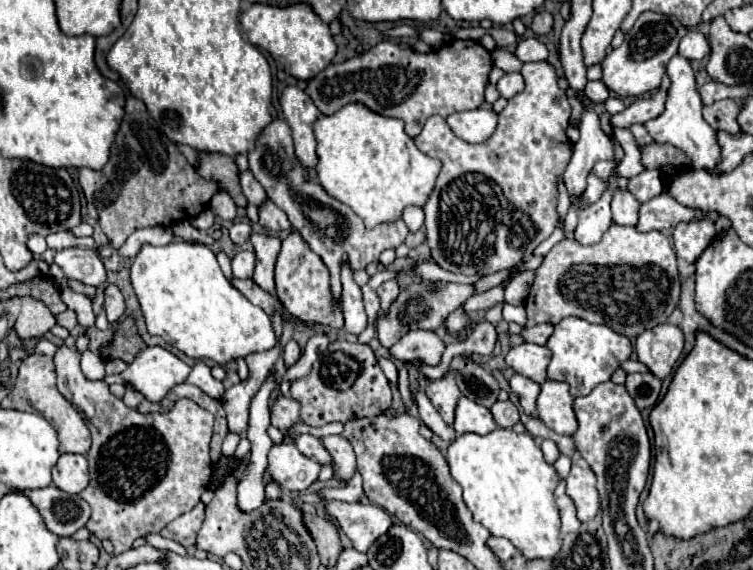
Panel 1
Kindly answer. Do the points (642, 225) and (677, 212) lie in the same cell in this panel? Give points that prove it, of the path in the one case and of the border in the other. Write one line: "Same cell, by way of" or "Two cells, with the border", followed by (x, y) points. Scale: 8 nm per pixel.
Same cell, by way of (659, 223)

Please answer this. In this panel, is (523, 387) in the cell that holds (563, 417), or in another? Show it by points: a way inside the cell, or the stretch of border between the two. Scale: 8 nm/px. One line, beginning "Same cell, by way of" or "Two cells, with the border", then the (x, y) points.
Two cells, with the border (536, 415), (536, 401), (541, 391), (541, 385)

